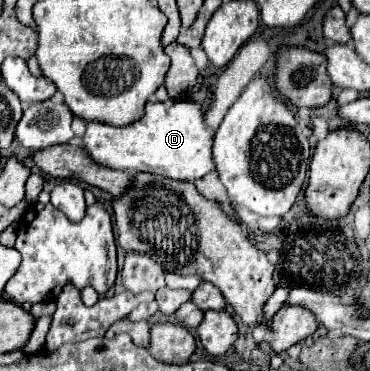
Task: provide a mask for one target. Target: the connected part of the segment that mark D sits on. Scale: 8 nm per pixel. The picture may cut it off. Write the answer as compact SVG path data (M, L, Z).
M148 101L144 117L128 127L112 127L104 123L88 123L84 135L84 149L88 155L106 167L156 173L178 181L196 181L214 171L212 161L214 131L204 121L200 103L176 101L172 105L160 101Z

